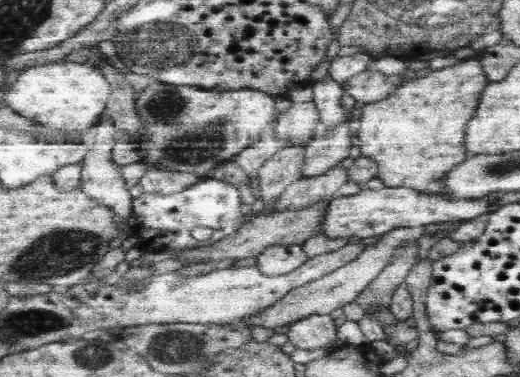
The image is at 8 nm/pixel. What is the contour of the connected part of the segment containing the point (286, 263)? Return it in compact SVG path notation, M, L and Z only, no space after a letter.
M301 244L272 246L256 257L254 268L264 276L278 277L298 269L307 259Z

